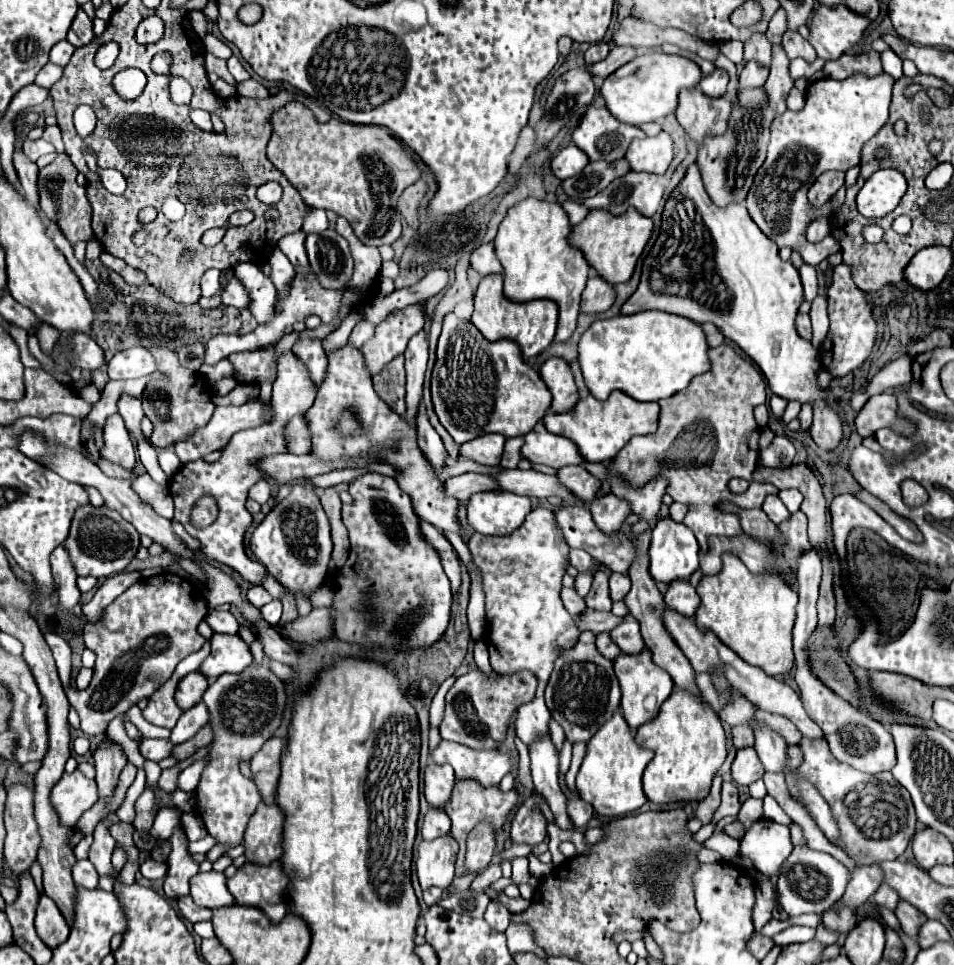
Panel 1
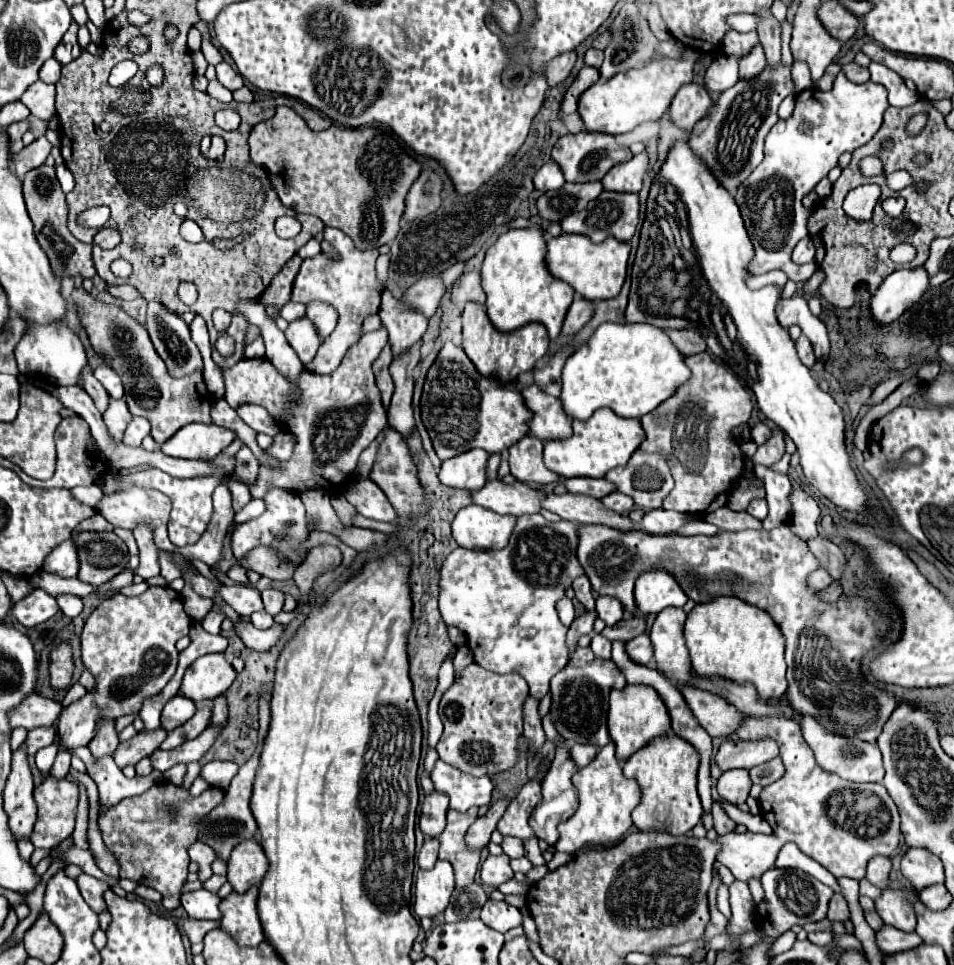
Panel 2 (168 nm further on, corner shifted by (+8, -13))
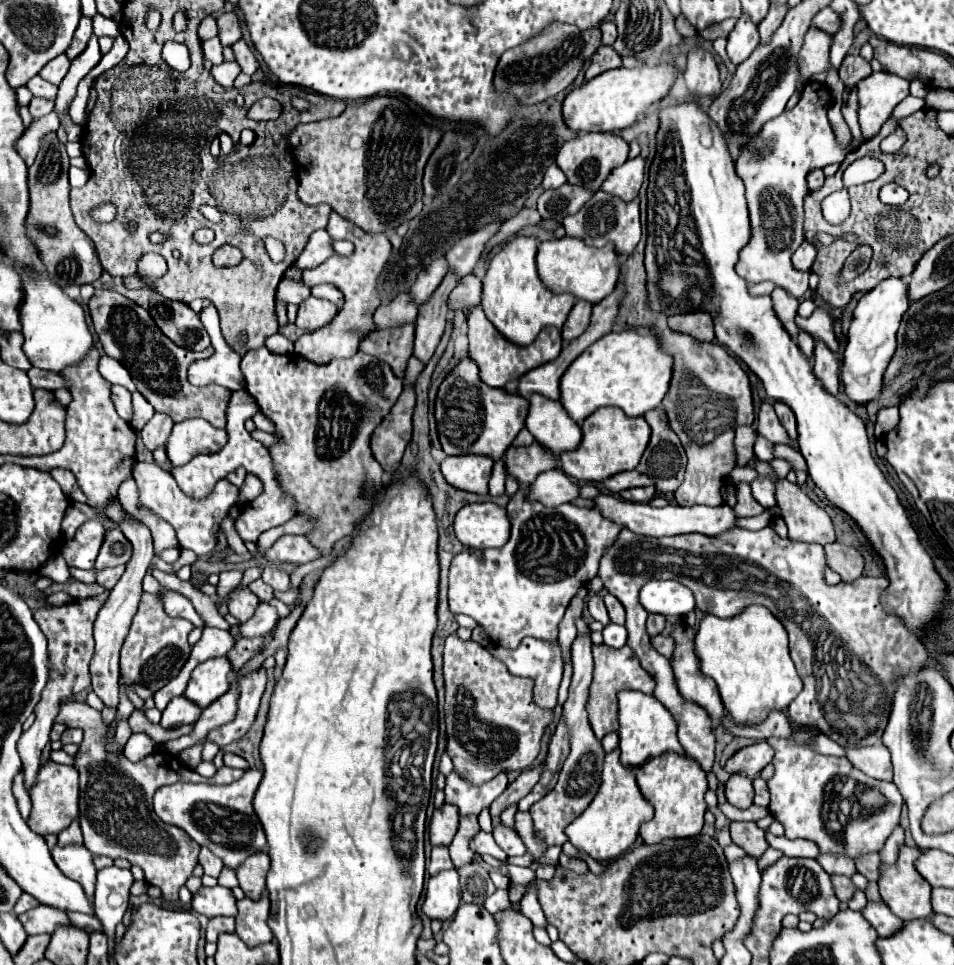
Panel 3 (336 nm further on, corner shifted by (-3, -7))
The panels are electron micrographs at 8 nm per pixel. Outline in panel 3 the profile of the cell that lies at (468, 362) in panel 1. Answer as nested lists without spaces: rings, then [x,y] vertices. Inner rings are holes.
[[[464,358],[446,376],[436,398],[438,434],[446,454],[480,454],[500,460],[516,434],[524,428],[526,416],[528,400],[518,394],[486,386],[478,376],[478,366],[470,358]]]

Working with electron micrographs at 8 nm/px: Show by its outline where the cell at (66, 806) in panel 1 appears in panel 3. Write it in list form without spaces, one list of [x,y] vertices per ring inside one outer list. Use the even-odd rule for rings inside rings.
[[[52,760],[46,762],[44,766],[40,766],[38,780],[36,780],[36,784],[32,786],[32,792],[30,792],[32,812],[30,812],[26,824],[30,826],[32,832],[36,832],[40,836],[62,832],[78,816],[78,796],[80,796],[80,788],[78,788],[76,768],[56,764]]]

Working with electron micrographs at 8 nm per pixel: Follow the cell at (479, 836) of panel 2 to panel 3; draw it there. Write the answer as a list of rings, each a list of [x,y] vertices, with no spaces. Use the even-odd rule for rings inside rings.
[[[540,764],[536,768],[530,768],[530,770],[524,770],[514,782],[508,784],[508,788],[498,796],[498,800],[494,800],[494,804],[490,806],[490,814],[500,816],[500,812],[506,806],[510,806],[512,802],[518,802],[520,798],[524,798],[534,788],[534,784],[540,780],[542,770],[544,770],[544,764]]]

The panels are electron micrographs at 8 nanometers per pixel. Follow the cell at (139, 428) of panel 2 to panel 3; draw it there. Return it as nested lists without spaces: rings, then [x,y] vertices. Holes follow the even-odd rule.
[[[154,414],[154,418],[150,422],[146,422],[146,426],[140,430],[140,438],[144,442],[144,446],[154,452],[158,446],[168,442],[168,436],[172,432],[174,422],[164,416],[164,414]]]

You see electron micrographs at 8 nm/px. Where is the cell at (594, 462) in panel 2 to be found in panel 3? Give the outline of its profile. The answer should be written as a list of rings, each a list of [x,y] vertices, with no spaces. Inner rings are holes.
[[[598,408],[592,416],[588,416],[588,420],[582,422],[582,442],[576,450],[572,452],[564,452],[560,456],[562,462],[562,470],[582,482],[604,482],[608,476],[614,476],[618,472],[624,470],[634,470],[636,464],[640,462],[646,446],[650,440],[650,426],[642,416],[630,418],[624,416],[624,412],[620,412],[620,408]]]

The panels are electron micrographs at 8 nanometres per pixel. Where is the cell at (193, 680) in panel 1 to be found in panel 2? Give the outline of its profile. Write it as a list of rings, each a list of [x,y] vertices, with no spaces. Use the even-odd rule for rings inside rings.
[[[177,694],[177,696],[173,696],[173,698],[165,704],[163,714],[161,714],[161,724],[163,724],[163,728],[165,728],[167,732],[171,732],[173,728],[185,724],[185,722],[195,714],[195,710],[197,710],[197,708],[195,708],[193,700],[185,698],[183,694]]]

